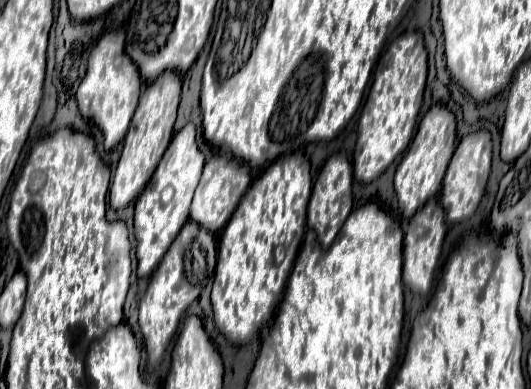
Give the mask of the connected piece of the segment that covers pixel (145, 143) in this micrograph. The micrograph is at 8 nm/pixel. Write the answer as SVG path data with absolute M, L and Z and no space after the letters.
M174 71L162 73L154 83L150 83L140 97L138 109L134 113L134 119L130 123L128 135L124 139L124 149L118 161L118 169L114 175L114 181L110 185L110 205L112 209L122 209L130 205L146 187L150 181L152 173L158 167L158 161L162 159L170 139L172 139L172 129L176 121L176 111L178 111L178 101L180 101L180 77Z

